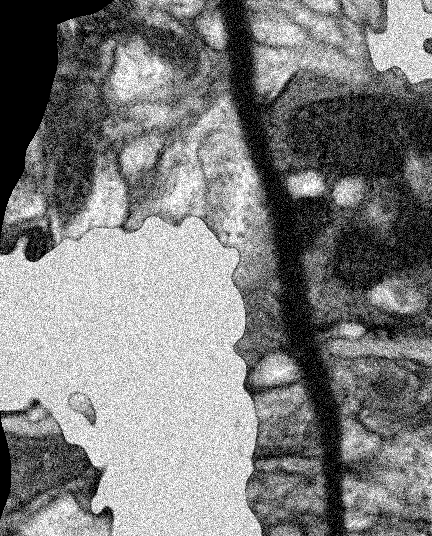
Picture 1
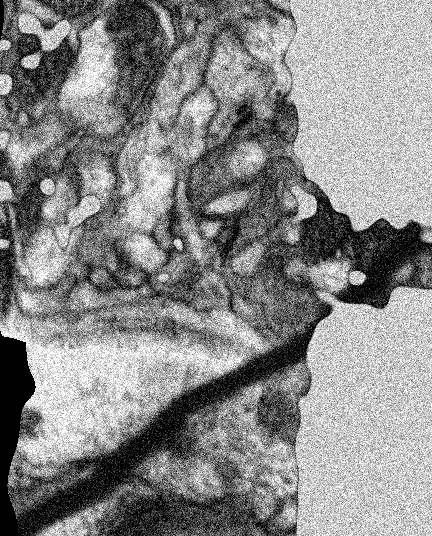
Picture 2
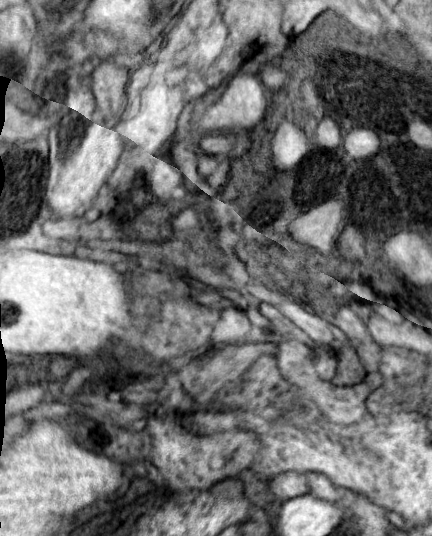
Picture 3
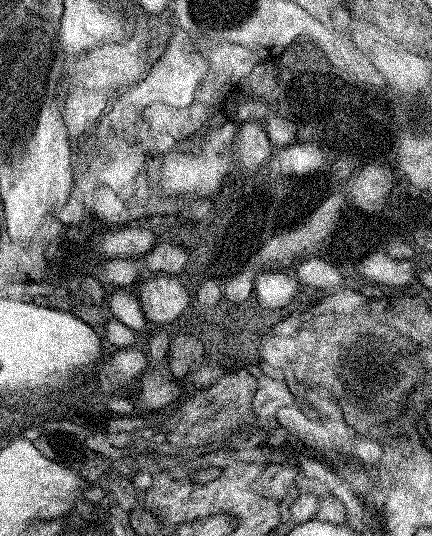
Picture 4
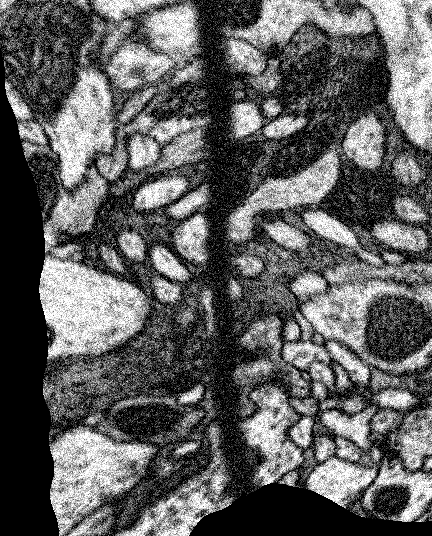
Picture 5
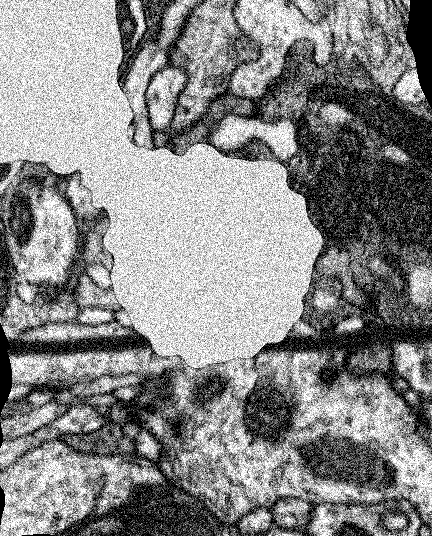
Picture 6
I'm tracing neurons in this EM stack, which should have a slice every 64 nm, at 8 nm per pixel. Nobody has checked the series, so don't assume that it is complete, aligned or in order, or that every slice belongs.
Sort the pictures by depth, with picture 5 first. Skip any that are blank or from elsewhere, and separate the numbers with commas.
5, 4, 1, 3, 2, 6

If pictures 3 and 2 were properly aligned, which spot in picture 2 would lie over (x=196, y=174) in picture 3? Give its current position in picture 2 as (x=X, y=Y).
(x=202, y=241)

